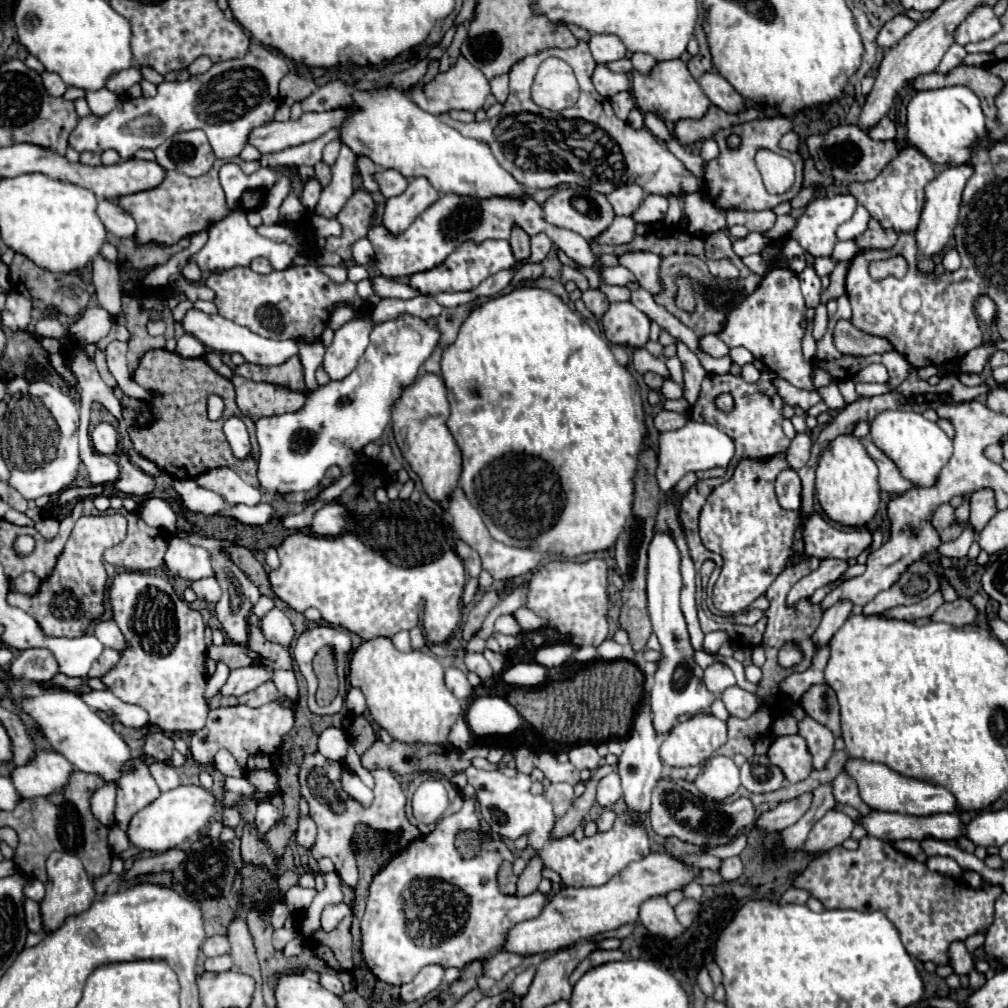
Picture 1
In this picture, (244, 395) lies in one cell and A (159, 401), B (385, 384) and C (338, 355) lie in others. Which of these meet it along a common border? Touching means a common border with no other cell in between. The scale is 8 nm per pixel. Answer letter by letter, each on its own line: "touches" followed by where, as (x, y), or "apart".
A: touches (234, 395)
B: touches (287, 412)
C: apart

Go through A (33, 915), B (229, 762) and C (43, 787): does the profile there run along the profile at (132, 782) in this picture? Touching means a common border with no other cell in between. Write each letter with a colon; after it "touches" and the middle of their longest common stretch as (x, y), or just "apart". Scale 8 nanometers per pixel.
A: apart
B: apart
C: apart

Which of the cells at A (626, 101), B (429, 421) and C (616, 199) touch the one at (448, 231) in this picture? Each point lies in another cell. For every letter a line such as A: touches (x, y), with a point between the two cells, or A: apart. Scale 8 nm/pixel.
A: apart
B: apart
C: apart

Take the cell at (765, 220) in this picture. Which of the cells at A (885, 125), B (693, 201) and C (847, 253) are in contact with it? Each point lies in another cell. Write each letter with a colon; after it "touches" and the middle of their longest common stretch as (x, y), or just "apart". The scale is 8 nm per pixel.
A: apart
B: touches (726, 219)
C: apart

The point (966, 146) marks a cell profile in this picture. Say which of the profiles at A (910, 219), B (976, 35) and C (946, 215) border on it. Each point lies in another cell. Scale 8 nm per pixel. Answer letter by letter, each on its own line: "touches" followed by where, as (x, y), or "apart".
A: touches (922, 153)
B: apart
C: touches (955, 164)

